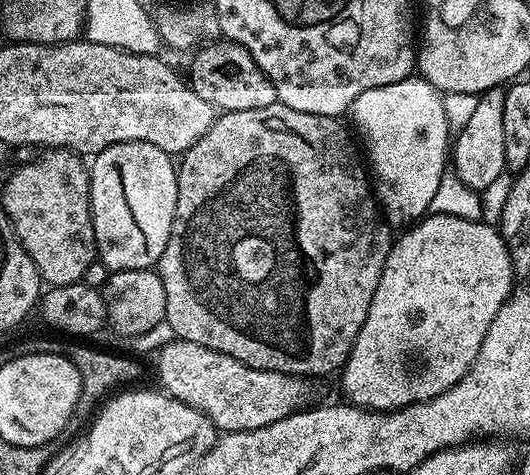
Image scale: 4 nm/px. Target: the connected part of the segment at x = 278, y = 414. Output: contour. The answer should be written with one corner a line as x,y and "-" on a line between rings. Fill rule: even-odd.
172,338
169,341
158,354
158,376
161,382
159,385
176,400
206,413
212,419
213,426
221,433
258,430
297,411
299,404
296,403
300,400
301,384
297,377
288,376
284,372
251,368
246,366
246,362
238,362
238,358
230,358
230,354
222,354
218,350
212,350
189,340

